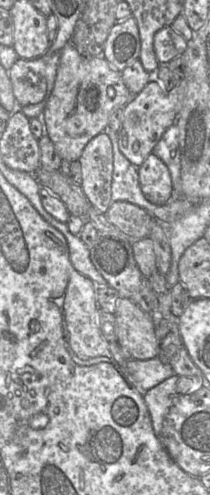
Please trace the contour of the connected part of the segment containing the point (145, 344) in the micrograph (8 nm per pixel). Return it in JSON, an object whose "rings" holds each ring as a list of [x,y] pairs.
{"rings":[[[119,297],[115,311],[117,342],[128,359],[159,357],[160,346],[151,314],[129,298]]]}

